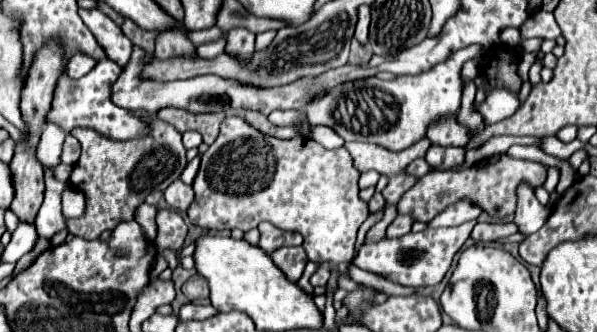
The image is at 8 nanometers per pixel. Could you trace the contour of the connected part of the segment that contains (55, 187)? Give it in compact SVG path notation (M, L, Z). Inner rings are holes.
M45 168L45 202L37 214L37 234L51 238L55 232L65 228L65 216L61 214L61 194L67 188L53 176L53 168Z

